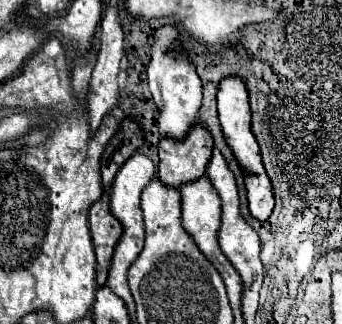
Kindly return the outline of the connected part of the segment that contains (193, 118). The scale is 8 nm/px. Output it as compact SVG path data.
M161 26L155 32L155 44L151 52L151 62L147 66L149 90L159 108L159 130L163 136L183 140L189 128L197 122L201 108L201 80L195 72L193 62L181 52L179 32L173 26Z

